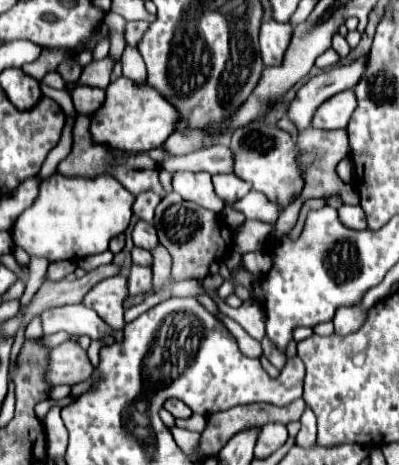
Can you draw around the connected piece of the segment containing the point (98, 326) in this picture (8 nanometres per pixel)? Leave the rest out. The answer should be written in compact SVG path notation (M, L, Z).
M83 304L49 308L41 314L43 334L69 332L77 336L91 336L91 340L99 340L111 332L111 328L95 314L95 310L85 308Z

